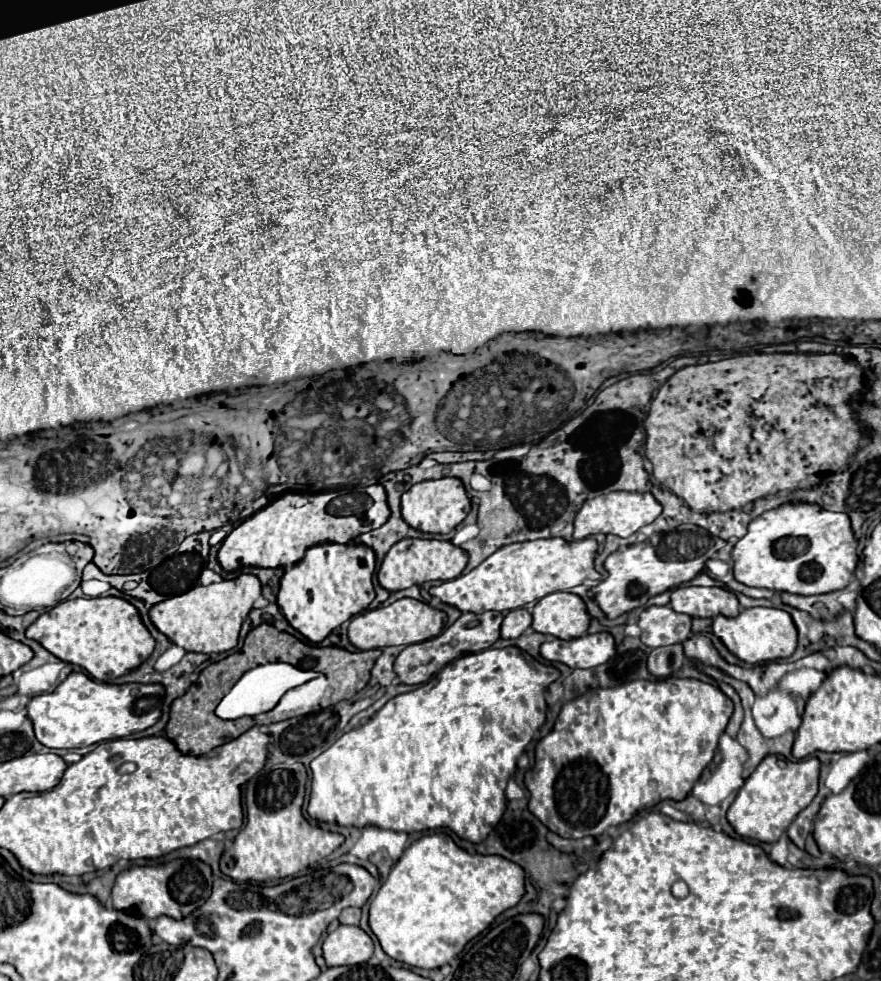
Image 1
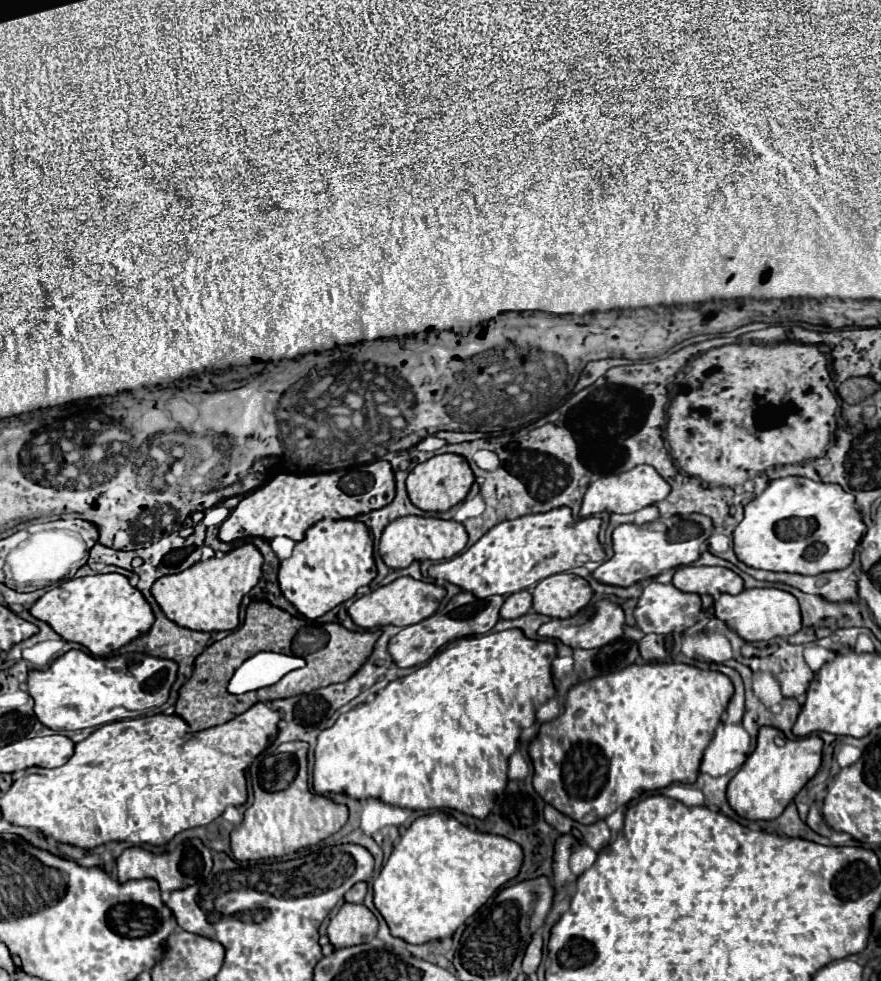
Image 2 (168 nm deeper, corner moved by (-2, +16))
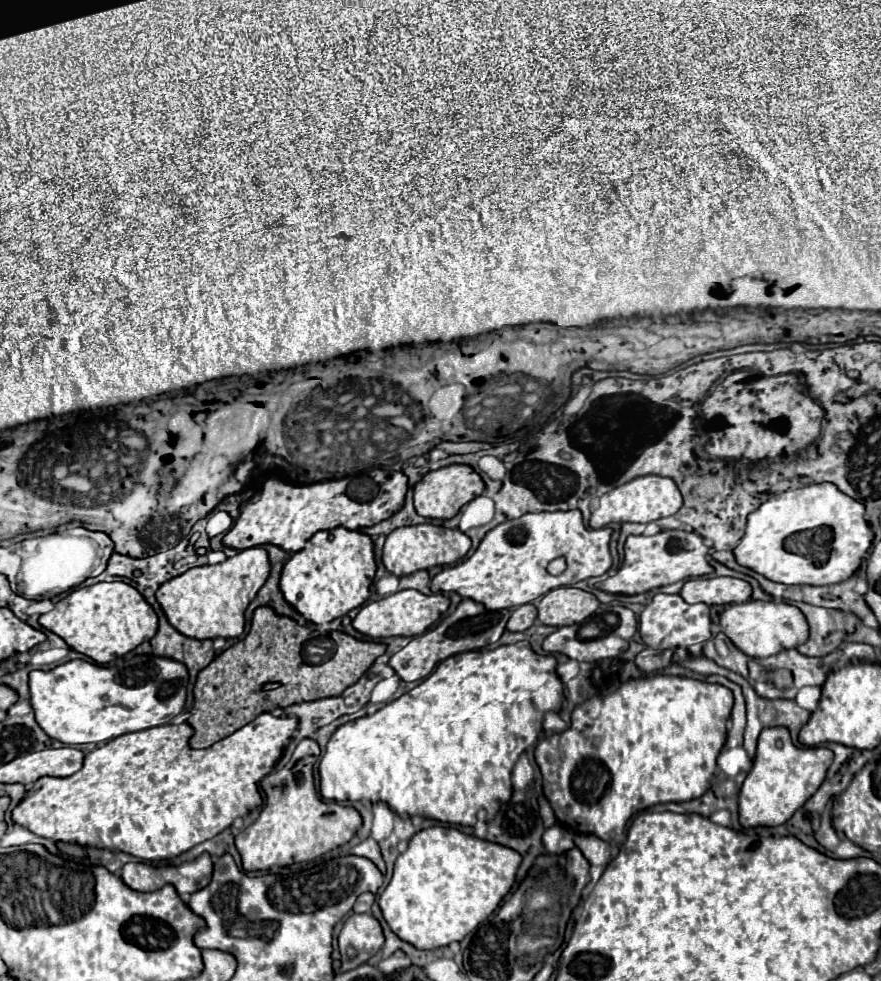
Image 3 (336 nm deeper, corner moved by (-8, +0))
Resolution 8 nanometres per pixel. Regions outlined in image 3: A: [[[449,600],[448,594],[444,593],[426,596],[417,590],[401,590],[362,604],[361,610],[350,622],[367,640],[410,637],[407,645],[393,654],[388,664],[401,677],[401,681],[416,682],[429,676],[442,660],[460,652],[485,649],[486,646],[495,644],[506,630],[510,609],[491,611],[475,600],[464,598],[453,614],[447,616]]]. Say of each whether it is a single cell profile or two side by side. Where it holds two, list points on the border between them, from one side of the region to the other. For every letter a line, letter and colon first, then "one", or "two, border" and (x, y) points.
A: two, border (445, 615), (422, 633), (410, 637)

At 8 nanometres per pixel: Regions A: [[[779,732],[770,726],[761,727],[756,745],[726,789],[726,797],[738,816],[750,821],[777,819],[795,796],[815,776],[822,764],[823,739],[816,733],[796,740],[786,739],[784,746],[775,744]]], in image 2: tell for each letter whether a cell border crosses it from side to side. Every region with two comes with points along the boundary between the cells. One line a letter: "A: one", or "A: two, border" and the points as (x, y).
A: one

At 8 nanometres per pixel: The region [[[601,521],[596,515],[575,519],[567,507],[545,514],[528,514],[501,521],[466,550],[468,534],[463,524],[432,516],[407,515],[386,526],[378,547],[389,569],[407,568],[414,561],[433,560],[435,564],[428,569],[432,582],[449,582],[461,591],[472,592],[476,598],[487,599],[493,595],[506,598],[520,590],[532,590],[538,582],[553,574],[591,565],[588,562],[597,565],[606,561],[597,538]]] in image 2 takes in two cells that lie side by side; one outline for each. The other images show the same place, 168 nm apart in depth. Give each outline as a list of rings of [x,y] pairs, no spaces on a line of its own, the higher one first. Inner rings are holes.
[[[558,508],[545,514],[528,514],[515,520],[505,520],[489,529],[480,540],[471,548],[446,561],[438,561],[428,569],[432,582],[451,583],[461,588],[461,591],[472,592],[476,598],[487,599],[489,596],[501,595],[504,598],[520,592],[520,590],[532,590],[538,582],[548,576],[568,572],[573,568],[593,565],[606,561],[606,555],[602,544],[598,540],[601,527],[599,517],[575,519],[570,508]]]
[[[402,516],[390,522],[383,530],[379,544],[379,554],[389,569],[407,568],[412,562],[425,560],[446,561],[466,550],[468,534],[463,524],[455,520],[442,520],[429,516]]]

